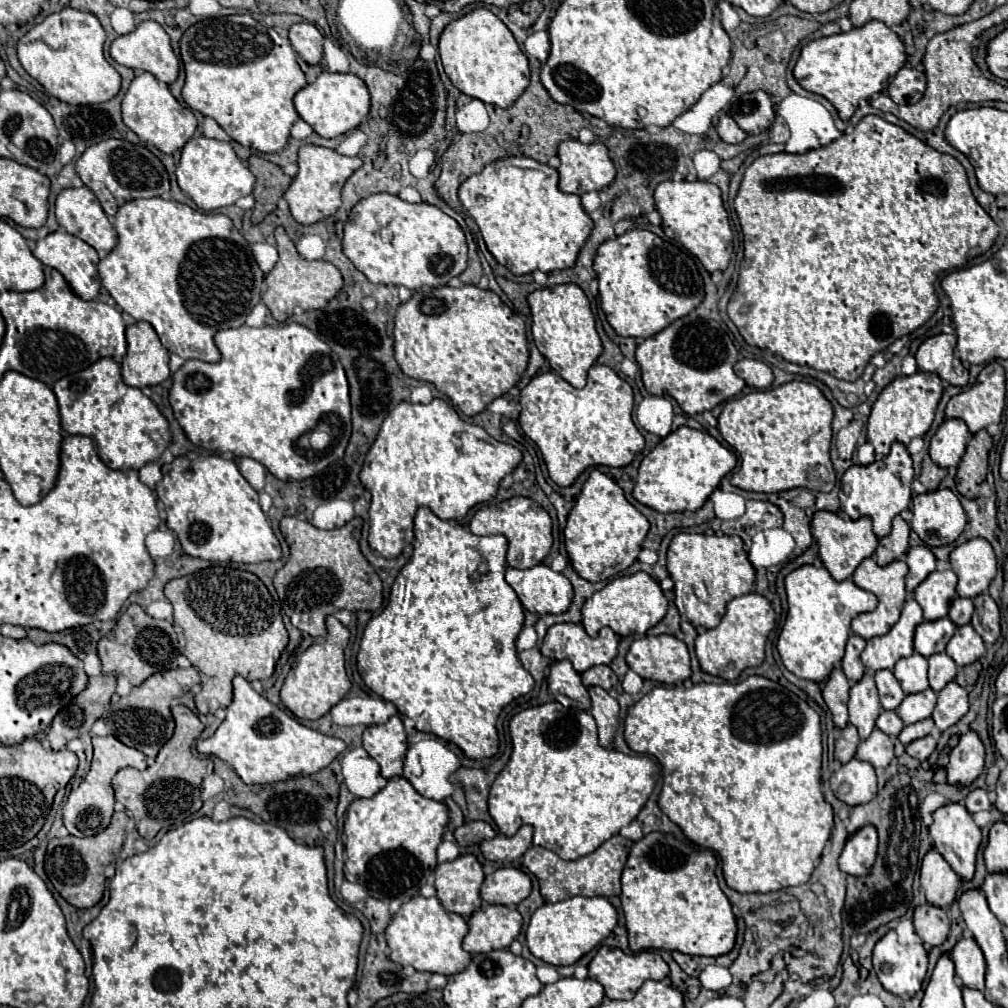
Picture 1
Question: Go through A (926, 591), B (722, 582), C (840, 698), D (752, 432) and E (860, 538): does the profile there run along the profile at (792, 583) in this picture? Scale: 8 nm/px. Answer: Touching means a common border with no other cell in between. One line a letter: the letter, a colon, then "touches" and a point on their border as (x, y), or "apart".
A: apart
B: apart
C: touches (830, 674)
D: apart
E: touches (833, 577)

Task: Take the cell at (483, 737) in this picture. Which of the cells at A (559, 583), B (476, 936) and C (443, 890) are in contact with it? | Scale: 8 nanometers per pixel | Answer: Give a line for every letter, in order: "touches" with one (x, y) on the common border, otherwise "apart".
A: touches (513, 589)
B: apart
C: apart

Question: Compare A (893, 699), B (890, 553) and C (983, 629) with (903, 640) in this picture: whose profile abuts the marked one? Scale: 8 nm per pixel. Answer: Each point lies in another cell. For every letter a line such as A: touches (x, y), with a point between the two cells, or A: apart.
A: touches (881, 669)
B: apart
C: apart

